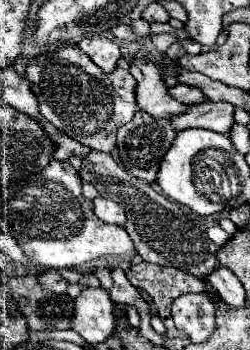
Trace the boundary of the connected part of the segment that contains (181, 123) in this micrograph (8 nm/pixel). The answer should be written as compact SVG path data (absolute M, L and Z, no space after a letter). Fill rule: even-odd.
M206 101L200 105L190 105L184 115L172 115L170 119L176 131L188 127L202 127L216 133L228 133L234 125L234 107L230 103Z

